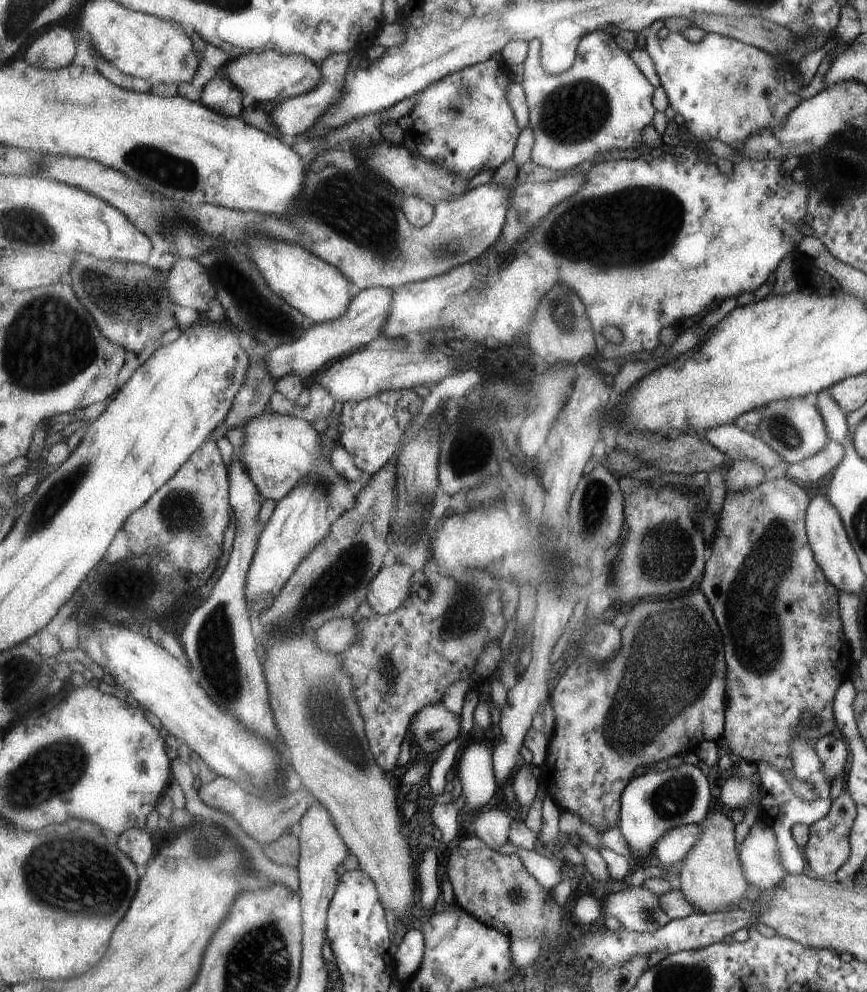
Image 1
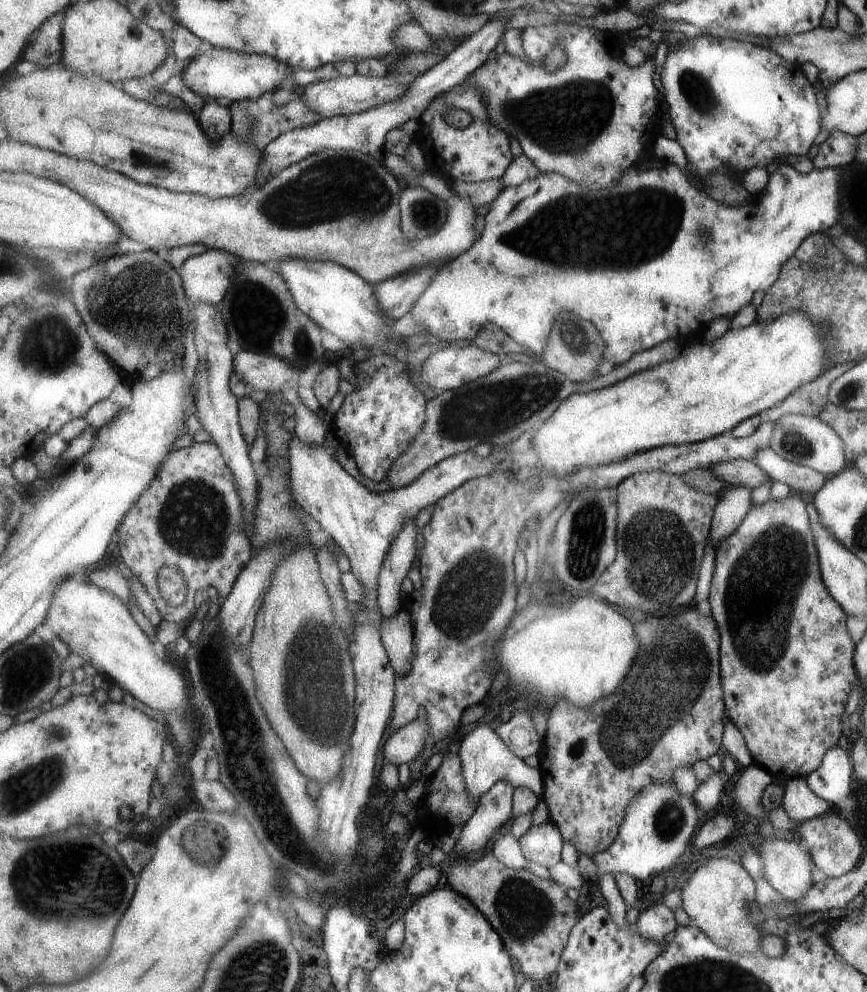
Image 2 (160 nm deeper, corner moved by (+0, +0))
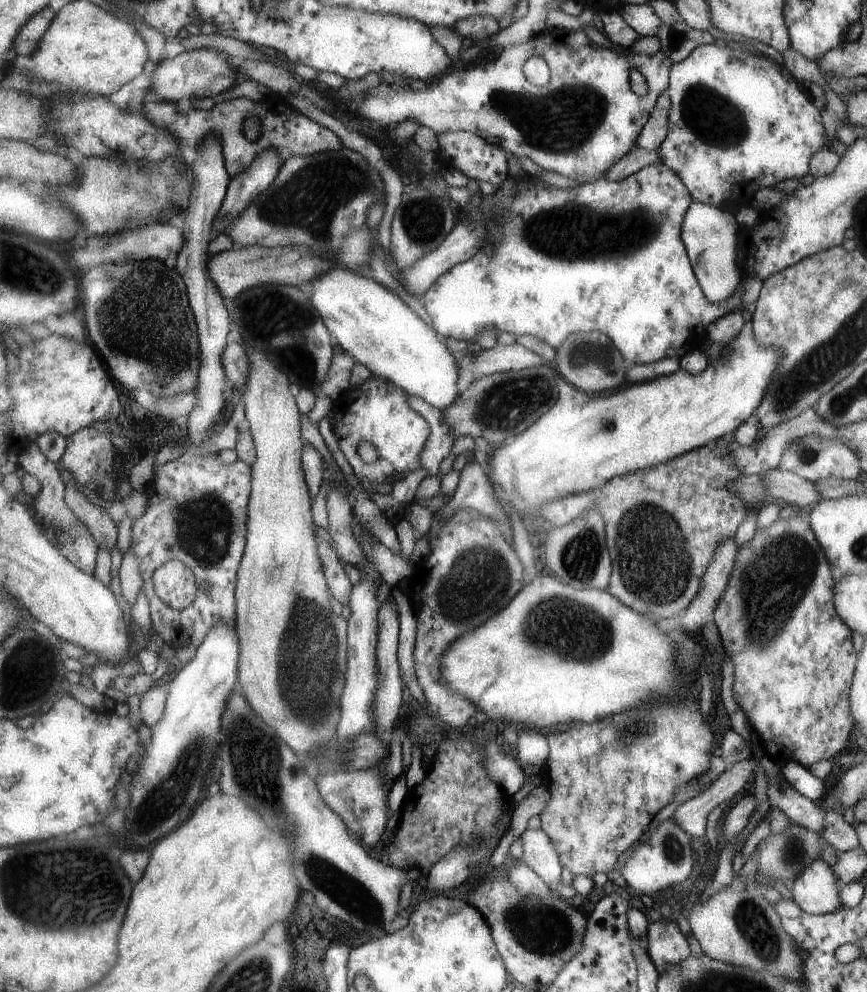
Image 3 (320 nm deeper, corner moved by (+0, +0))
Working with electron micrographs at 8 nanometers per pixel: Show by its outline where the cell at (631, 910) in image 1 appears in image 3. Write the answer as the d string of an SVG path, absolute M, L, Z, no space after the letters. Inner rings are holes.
M661 919L649 923L647 928L648 952L659 973L663 974L667 966L677 965L684 962L691 954L687 938L681 934L677 922L674 920Z

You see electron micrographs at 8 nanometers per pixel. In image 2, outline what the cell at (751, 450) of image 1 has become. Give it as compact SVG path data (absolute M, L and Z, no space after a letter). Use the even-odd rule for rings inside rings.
M773 447L759 450L753 462L774 480L786 483L792 492L815 494L828 478L820 472L799 466L787 458L783 458L781 454L777 454L773 450Z

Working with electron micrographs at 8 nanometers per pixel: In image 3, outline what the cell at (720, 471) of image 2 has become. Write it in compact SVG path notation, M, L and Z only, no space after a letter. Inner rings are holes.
M769 470L763 476L766 480L766 487L773 498L781 498L800 512L809 512L823 500L809 481L799 478L792 472Z

